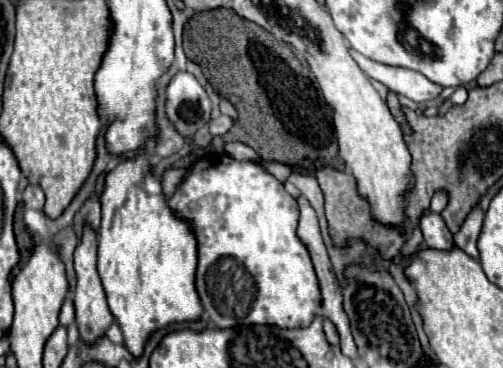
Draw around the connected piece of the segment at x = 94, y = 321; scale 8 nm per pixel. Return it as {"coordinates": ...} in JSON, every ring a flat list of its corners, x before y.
{"coordinates":[[83,226,83,236,75,248,73,258,75,258,75,274,77,274,77,288,75,288,75,300,73,300,75,302,75,318,77,318,81,340,91,344,99,336,103,336,113,322,113,314,107,306,103,284,97,274,97,234,91,226]]}

